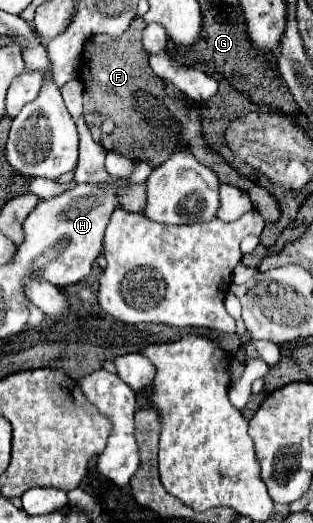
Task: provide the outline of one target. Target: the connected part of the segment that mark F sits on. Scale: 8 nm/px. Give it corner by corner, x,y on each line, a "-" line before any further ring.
134,18
132,26
118,38
98,34
92,36
86,44
84,56
82,56
82,66
80,66
80,76
84,82
84,108
86,112
96,110
98,118
112,118
114,120
114,132
104,134
100,138
100,144
106,150
118,152
120,156
132,158
132,160
144,160
144,162
154,162
152,168
158,168
164,164
178,144
182,144
192,152
192,156
208,166
210,170
216,172
220,182
238,186
246,190
252,196
254,208
262,214
264,222
276,222
280,218
280,206
274,196
268,194
262,186
254,184
252,180
240,176
212,146
208,146
204,134
202,134
202,124
200,124
200,108
192,108
188,102
182,102
174,96
170,96
164,88
162,78
158,78
150,66
148,66
148,54
142,48
142,30
146,22
142,18

